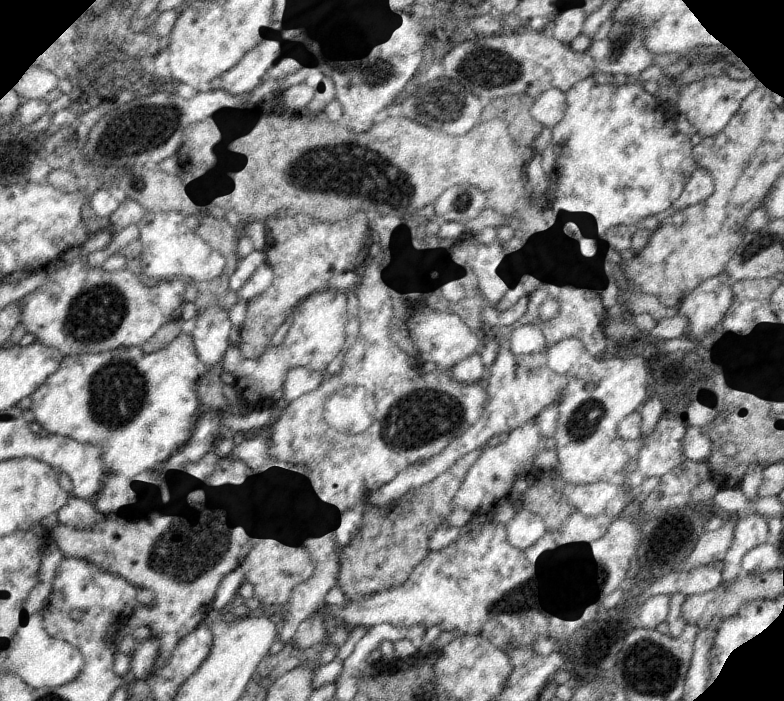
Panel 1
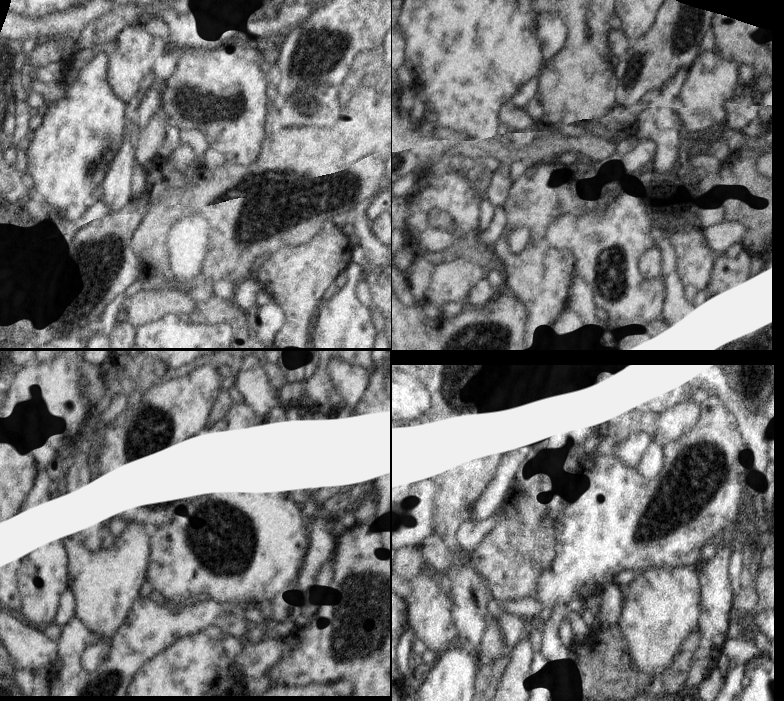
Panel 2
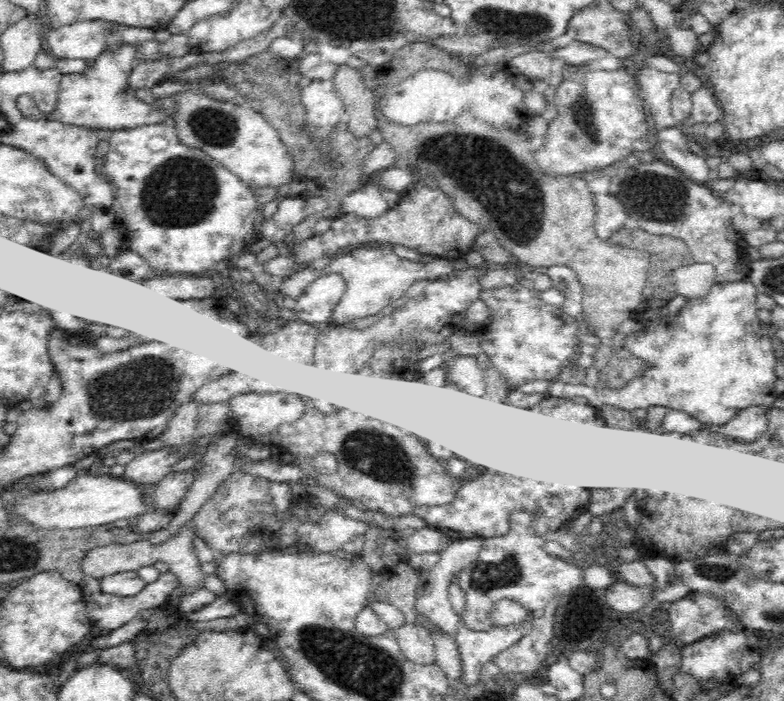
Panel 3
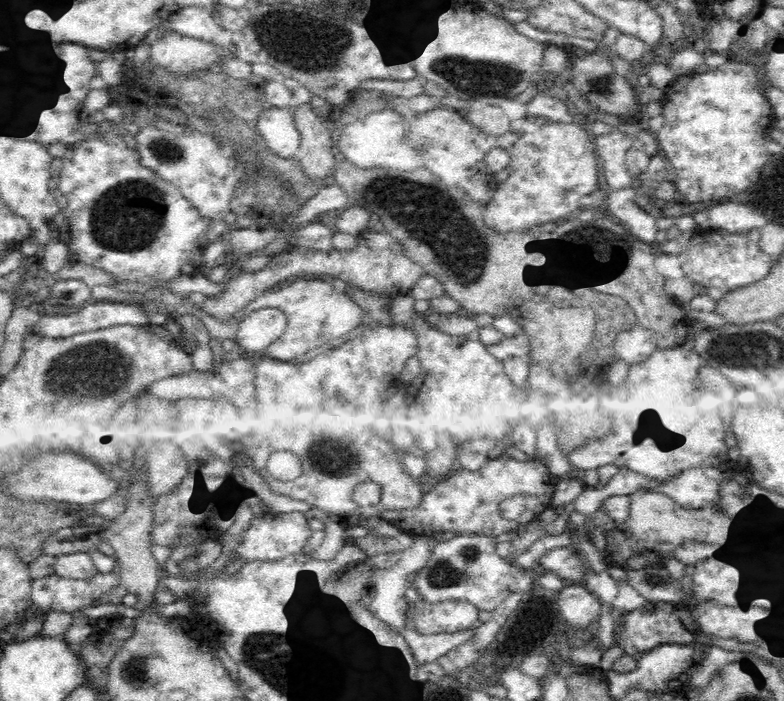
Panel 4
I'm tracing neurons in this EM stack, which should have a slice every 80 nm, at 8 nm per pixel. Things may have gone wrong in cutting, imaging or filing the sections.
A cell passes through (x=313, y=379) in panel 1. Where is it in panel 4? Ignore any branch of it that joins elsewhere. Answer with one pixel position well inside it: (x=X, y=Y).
(x=256, y=330)

